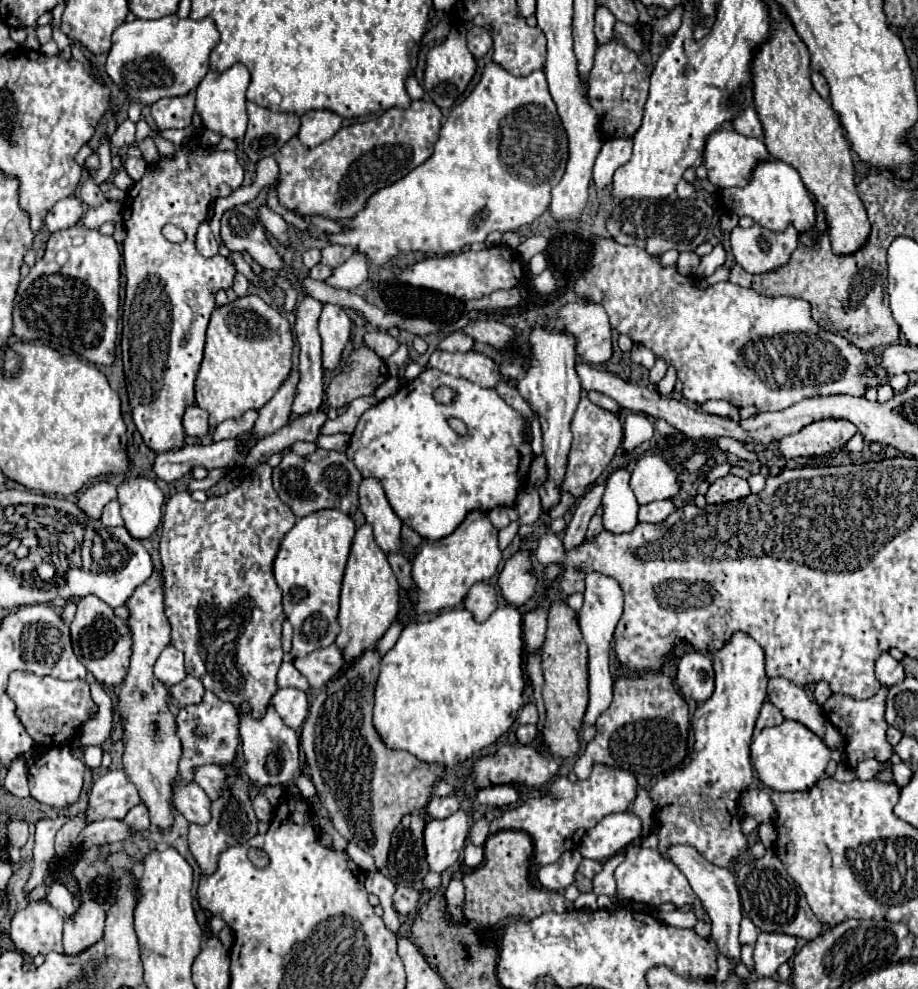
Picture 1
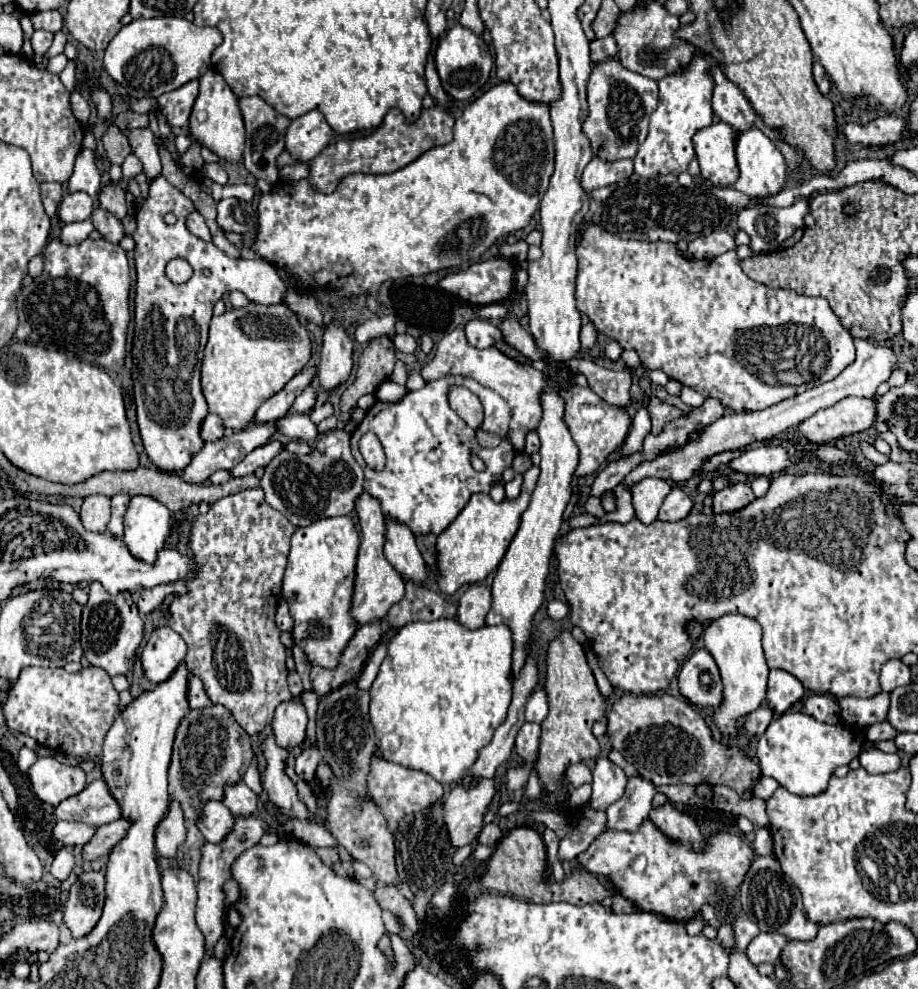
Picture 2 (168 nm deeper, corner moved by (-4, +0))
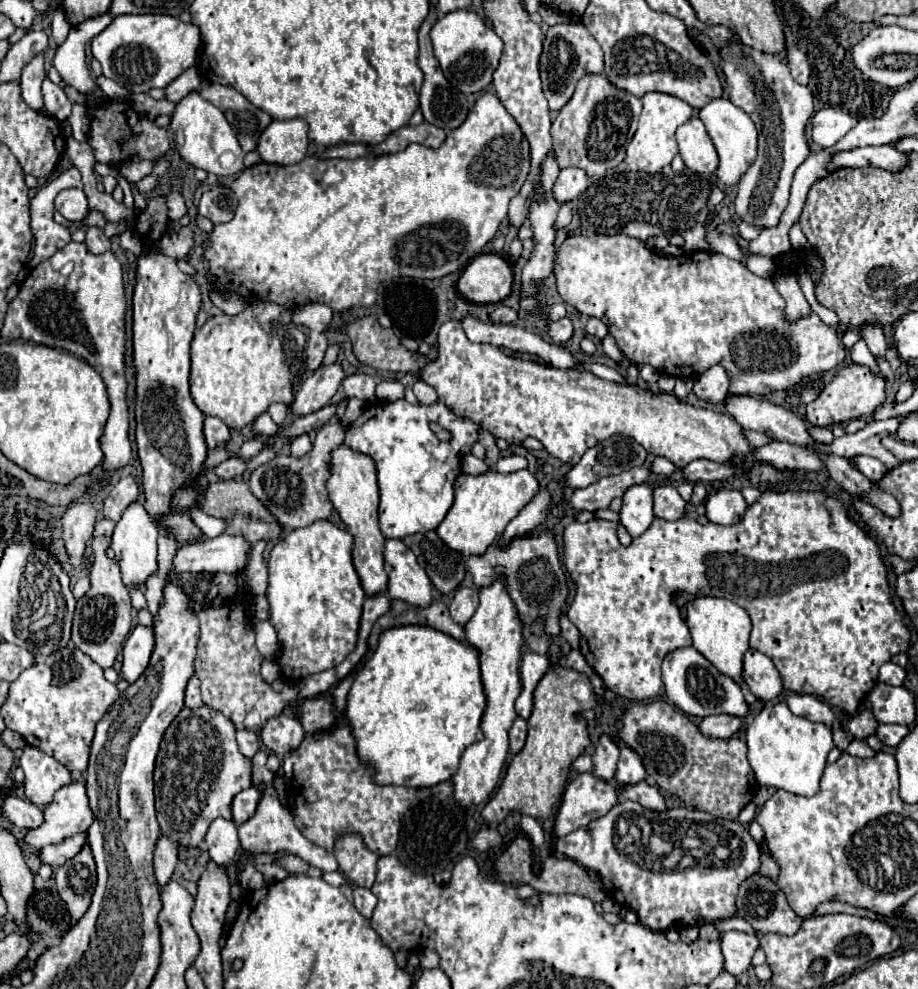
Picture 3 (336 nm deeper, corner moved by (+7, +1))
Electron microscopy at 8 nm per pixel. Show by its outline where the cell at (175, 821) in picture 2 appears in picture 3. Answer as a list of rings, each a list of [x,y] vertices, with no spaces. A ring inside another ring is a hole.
[[[161,834],[157,840],[157,846],[155,846],[155,856],[153,856],[155,878],[157,878],[159,886],[163,886],[171,880],[175,864],[177,864],[177,846],[165,834]]]

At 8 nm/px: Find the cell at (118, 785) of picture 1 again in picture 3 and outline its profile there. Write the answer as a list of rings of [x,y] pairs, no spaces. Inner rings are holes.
[[[71,782],[55,792],[51,806],[45,808],[45,822],[37,830],[29,830],[25,842],[39,850],[47,844],[61,842],[67,836],[85,832],[93,824],[93,812],[83,782]]]

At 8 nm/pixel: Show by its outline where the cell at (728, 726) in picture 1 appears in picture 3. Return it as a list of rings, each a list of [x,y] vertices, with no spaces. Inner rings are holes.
[[[695,598],[687,606],[687,626],[693,636],[693,648],[697,648],[721,674],[737,680],[741,684],[741,692],[745,692],[745,702],[753,704],[757,698],[749,692],[741,672],[743,672],[743,658],[749,650],[749,632],[751,620],[749,614],[731,600],[723,598]]]

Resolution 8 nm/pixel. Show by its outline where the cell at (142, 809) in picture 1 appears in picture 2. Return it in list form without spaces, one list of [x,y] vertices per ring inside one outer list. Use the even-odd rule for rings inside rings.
[[[124,819],[98,827],[94,837],[82,847],[82,859],[94,861],[94,859],[100,859],[102,855],[110,853],[110,849],[124,837],[126,831],[128,831],[128,821],[124,821]]]

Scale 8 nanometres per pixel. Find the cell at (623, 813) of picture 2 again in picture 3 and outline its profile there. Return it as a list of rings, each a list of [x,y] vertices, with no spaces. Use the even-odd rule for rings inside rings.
[[[625,744],[619,746],[621,756],[619,756],[619,764],[617,764],[617,772],[615,772],[615,784],[617,784],[617,792],[621,792],[621,784],[637,784],[637,780],[645,780],[645,768],[641,764],[641,758],[627,748]]]

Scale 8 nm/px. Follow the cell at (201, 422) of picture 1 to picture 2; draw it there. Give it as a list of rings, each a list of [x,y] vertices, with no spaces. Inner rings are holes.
[[[208,415],[202,423],[202,439],[204,441],[218,441],[222,435],[224,435],[224,423],[218,415]]]

